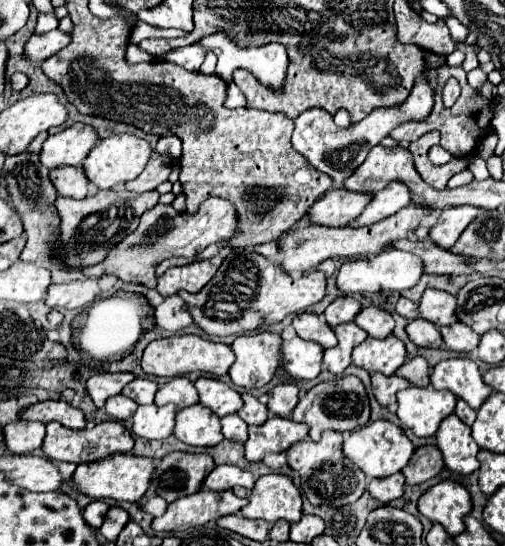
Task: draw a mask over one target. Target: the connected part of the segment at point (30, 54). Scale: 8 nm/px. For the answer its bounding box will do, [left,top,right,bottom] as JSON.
[25,28,71,62]

